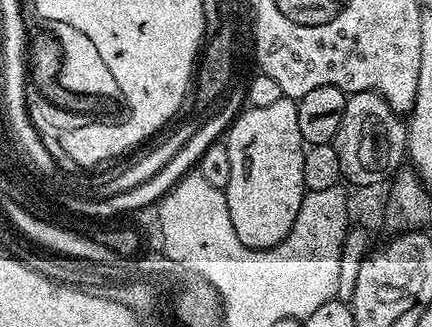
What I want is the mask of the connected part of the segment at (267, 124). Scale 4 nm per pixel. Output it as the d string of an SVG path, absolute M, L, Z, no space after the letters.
M282 98L274 105L248 107L241 110L226 132L226 142L230 153L230 185L222 188L228 208L230 221L234 221L234 233L248 247L263 249L276 247L288 236L298 209L302 205L306 188L302 177L302 161L306 144L298 129L297 100Z

